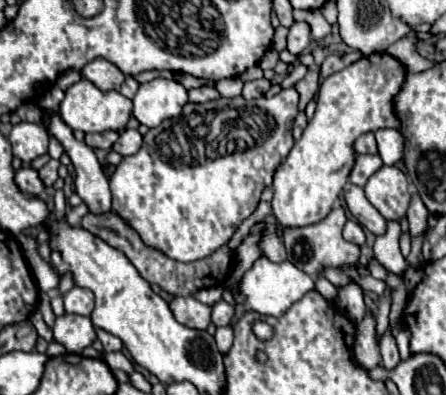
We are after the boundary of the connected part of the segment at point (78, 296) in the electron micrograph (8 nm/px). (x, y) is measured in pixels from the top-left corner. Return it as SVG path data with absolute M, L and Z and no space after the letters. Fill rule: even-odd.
M74 286L70 292L64 294L64 308L66 308L66 314L90 316L90 312L94 310L94 294L86 288Z

